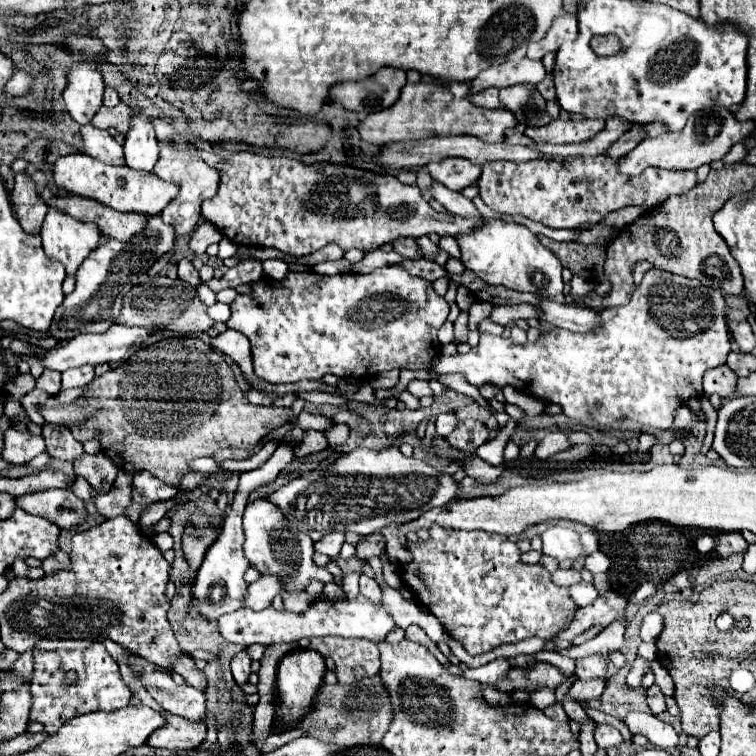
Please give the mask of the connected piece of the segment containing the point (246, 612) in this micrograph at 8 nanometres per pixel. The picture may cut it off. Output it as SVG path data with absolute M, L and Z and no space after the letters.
M363 595L357 599L341 599L341 601L331 601L331 599L319 599L315 601L305 613L291 613L291 611L275 611L273 607L267 607L263 611L251 611L247 607L223 615L219 619L219 633L239 645L273 645L273 643L293 643L303 637L323 637L323 635L339 635L339 637L361 637L361 639L385 639L385 635L395 629L395 621L387 615L383 605L375 605Z

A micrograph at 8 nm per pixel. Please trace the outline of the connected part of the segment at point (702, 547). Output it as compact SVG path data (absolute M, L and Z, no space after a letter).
M701 535L701 537L695 541L695 547L697 547L697 551L701 551L701 553L713 551L715 545L717 545L717 537L715 537L715 535Z

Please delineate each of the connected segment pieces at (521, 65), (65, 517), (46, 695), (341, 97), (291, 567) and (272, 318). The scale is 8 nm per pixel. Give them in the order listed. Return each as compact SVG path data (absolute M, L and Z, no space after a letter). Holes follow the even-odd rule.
M519 59L519 61L505 61L501 65L487 67L481 71L473 81L471 81L471 93L479 93L489 87L509 87L509 85L521 85L521 83L531 83L537 85L547 77L547 71L541 61L531 61L531 59Z
M49 489L49 491L41 491L41 493L31 493L31 495L25 495L25 497L17 497L15 505L23 507L27 513L39 515L39 517L59 525L61 529L77 529L87 519L85 501L79 499L71 489Z
M91 643L85 649L73 651L43 651L33 649L35 677L31 683L31 721L45 725L47 733L55 733L67 719L96 711L111 712L119 709L119 703L129 703L131 691L123 683L119 665L107 653L101 643ZM67 671L77 671L79 679L75 685L65 685L63 677Z
M383 67L363 81L347 81L331 87L331 99L341 103L347 111L375 113L391 107L407 83L403 69Z
M255 499L247 505L243 515L243 555L261 575L277 575L283 583L283 591L299 593L305 591L311 581L317 579L319 567L313 563L313 539L307 533L295 531L291 523L287 523L285 515L265 499Z
M387 265L387 267L379 267L367 275L361 273L343 273L343 275L319 275L315 271L295 271L293 267L289 267L285 279L275 281L269 277L263 277L255 283L251 283L251 293L249 295L237 295L237 299L231 303L231 317L225 323L227 329L235 329L239 333L243 333L249 343L251 343L251 357L253 357L253 371L259 379L267 381L267 383L295 383L301 379L321 379L323 375L335 375L335 377L347 377L347 379L373 379L385 371L391 369L411 369L411 371L421 371L431 367L431 363L441 355L441 347L437 345L437 331L439 327L447 321L449 315L449 303L439 297L431 283L419 277L409 275L401 265Z

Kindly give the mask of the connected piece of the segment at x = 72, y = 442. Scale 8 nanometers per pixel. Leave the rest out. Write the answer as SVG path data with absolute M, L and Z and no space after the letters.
M49 423L43 425L43 437L47 445L47 455L51 459L61 459L61 461L77 461L85 455L83 445L71 435L67 427L57 427L59 439L49 439Z

